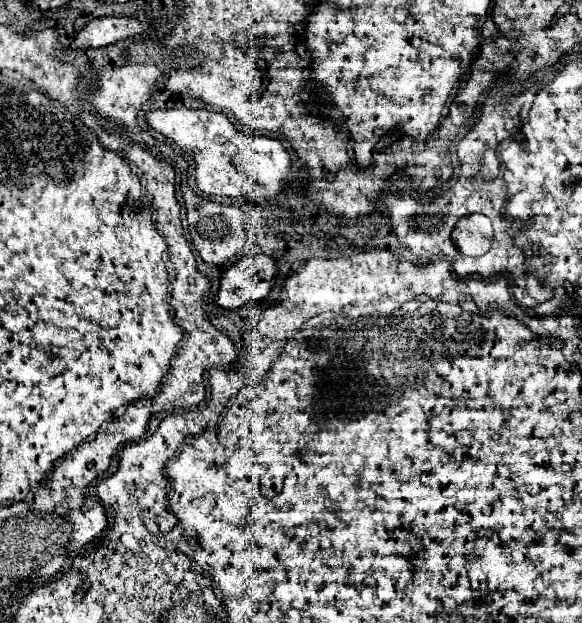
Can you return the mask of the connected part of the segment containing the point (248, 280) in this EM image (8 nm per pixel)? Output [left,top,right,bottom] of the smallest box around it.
[215,257,277,309]

